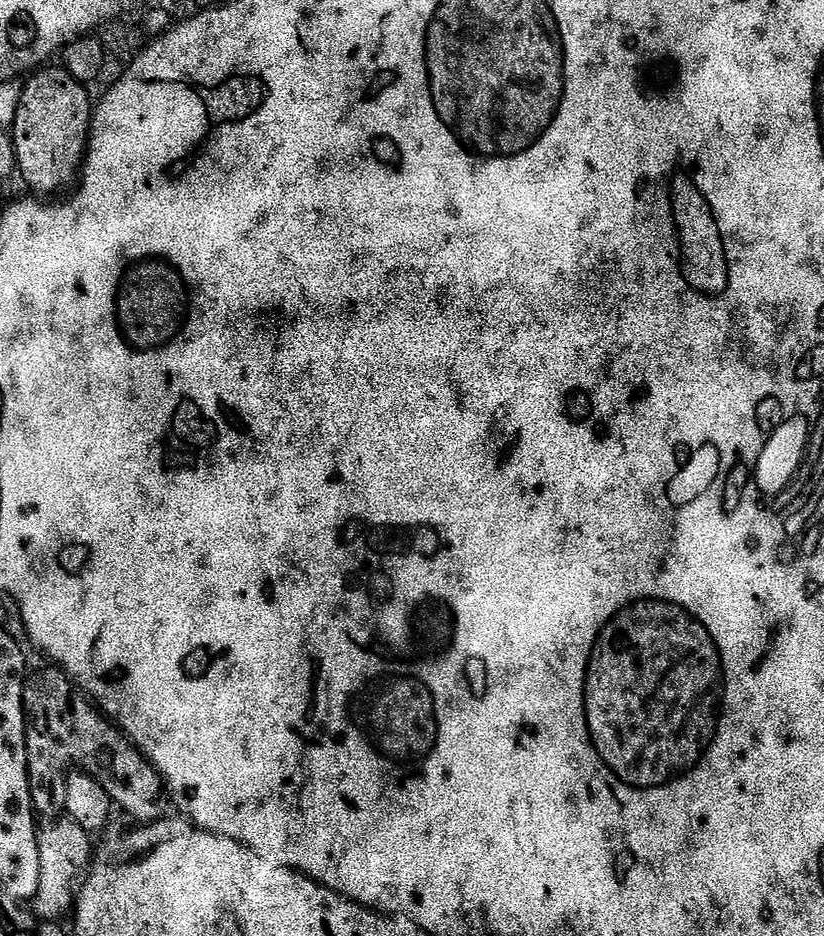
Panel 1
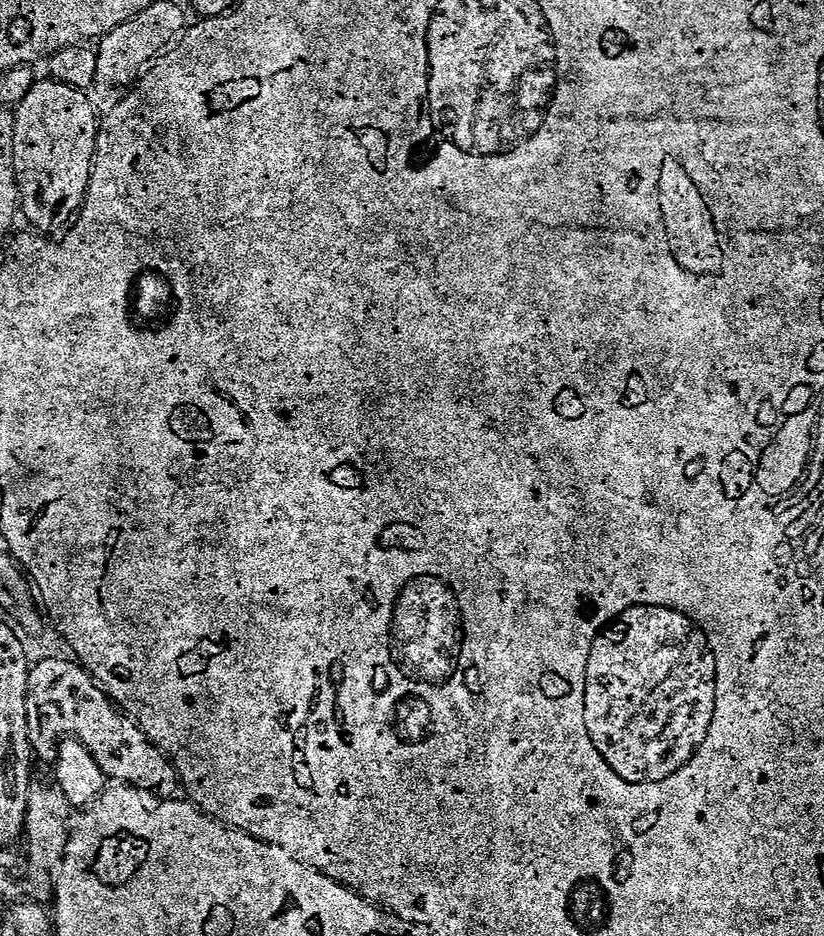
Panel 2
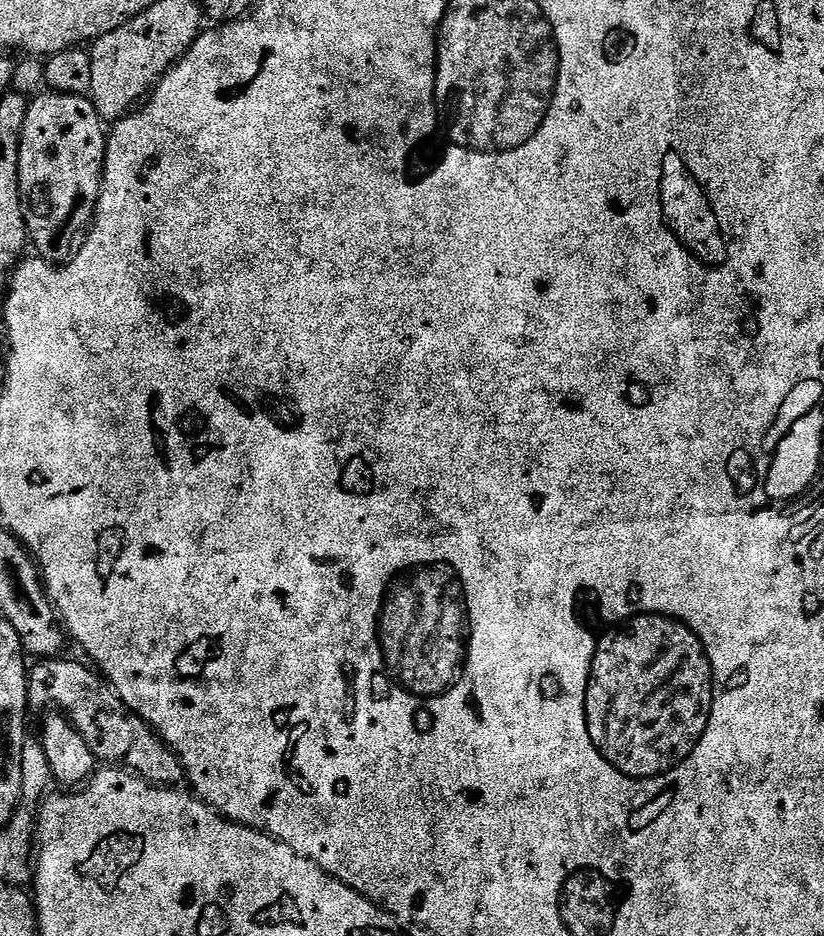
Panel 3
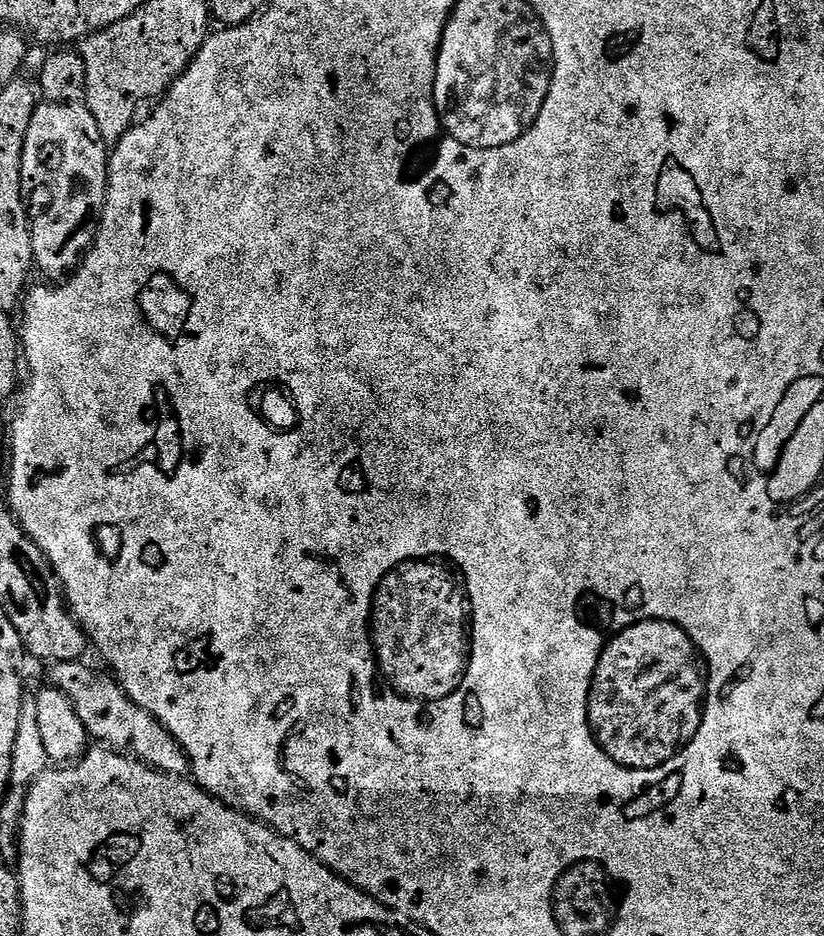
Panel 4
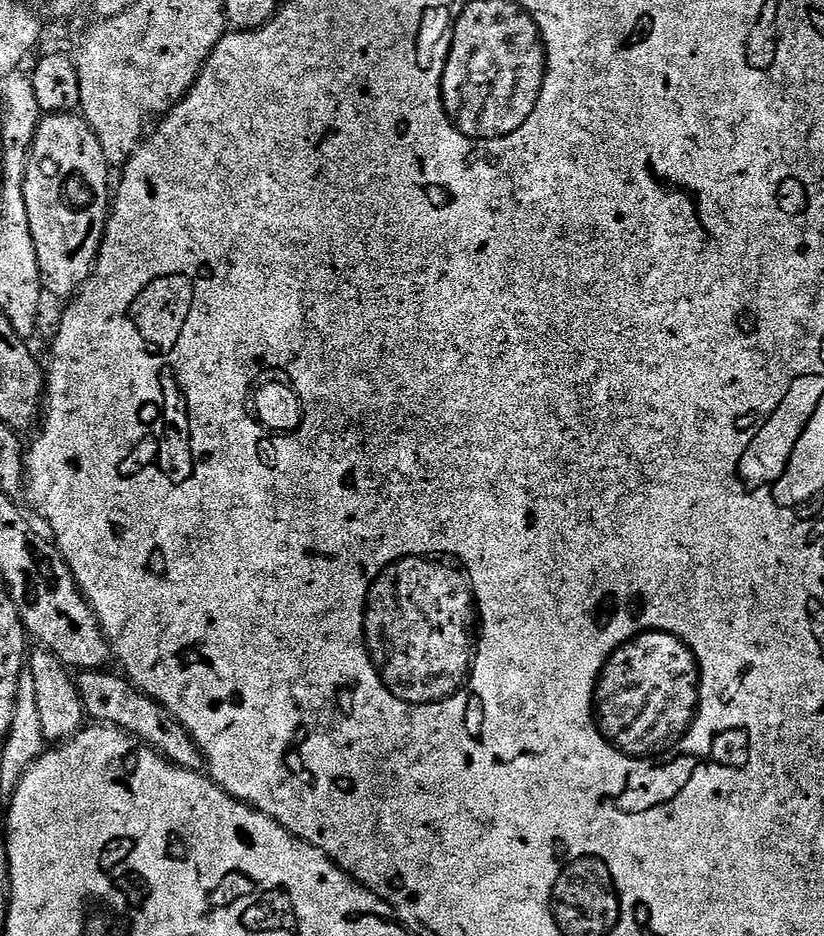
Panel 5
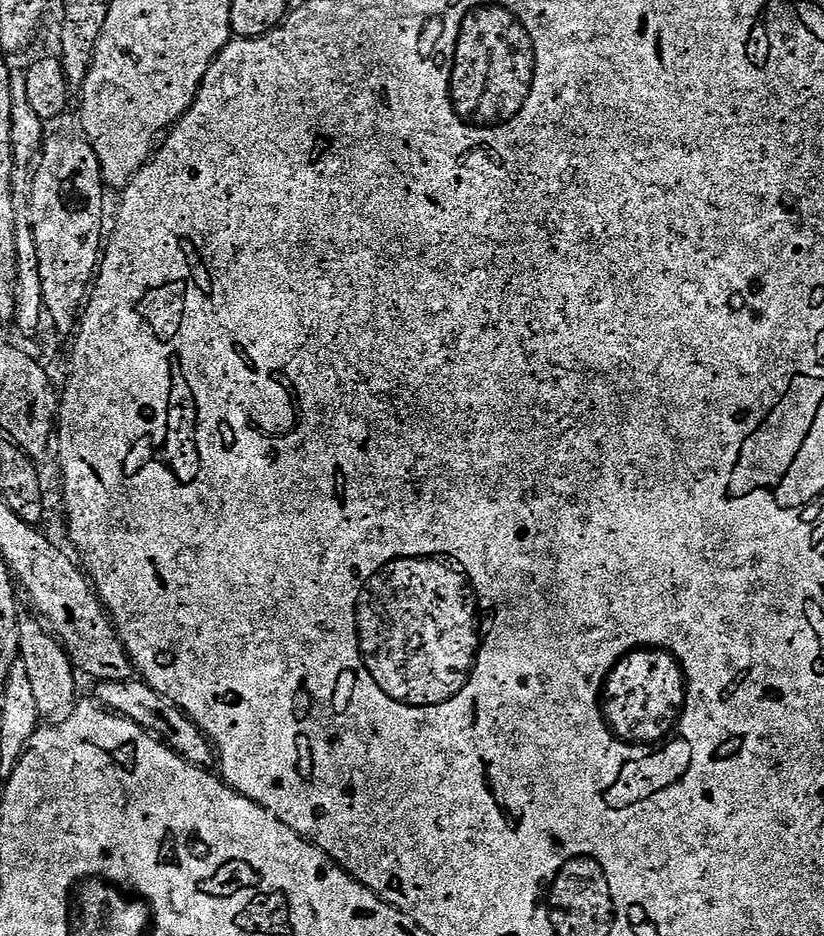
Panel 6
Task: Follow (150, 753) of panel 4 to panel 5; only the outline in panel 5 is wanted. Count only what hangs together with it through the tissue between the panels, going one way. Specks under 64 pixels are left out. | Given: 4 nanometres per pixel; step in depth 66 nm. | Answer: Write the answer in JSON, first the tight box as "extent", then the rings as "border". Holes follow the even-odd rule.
{"extent":[76,670,206,772],"border":[[[84,670],[79,673],[76,688],[84,703],[85,713],[93,721],[129,732],[136,737],[137,741],[154,749],[179,768],[185,768],[191,772],[204,772],[206,768],[204,755],[200,753],[200,747],[196,745],[192,735],[160,705],[158,700],[151,700],[145,692],[141,692],[123,675],[115,676],[108,671]]]}

